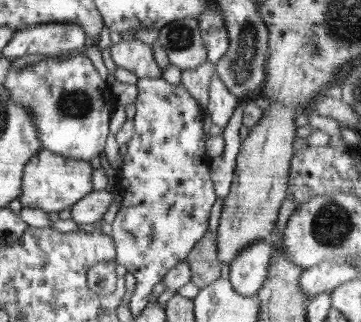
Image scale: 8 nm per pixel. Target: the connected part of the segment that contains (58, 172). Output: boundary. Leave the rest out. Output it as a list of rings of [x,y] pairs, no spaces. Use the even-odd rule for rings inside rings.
[[[40,149],[24,166],[19,201],[24,208],[40,209],[44,213],[71,210],[72,205],[93,189],[90,161],[61,156],[48,149]]]

